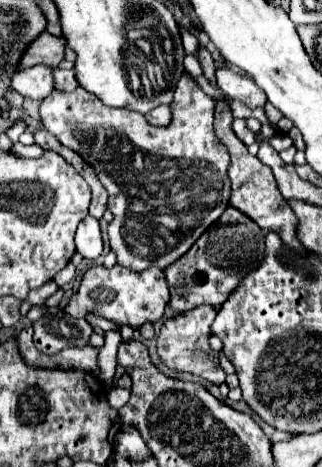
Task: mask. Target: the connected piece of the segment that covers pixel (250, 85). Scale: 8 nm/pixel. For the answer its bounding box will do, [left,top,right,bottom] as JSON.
[216,69,268,109]

